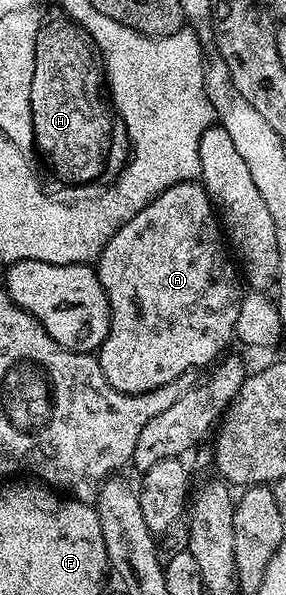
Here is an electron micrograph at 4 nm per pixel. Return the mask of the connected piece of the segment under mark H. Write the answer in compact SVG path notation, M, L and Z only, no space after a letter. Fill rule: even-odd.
M68 17L46 18L38 30L35 41L35 69L31 77L29 108L33 123L32 142L41 150L45 163L65 183L89 183L97 179L107 167L109 138L113 135L114 116L108 102L101 100L103 95L103 64L97 54L93 38L78 23Z

